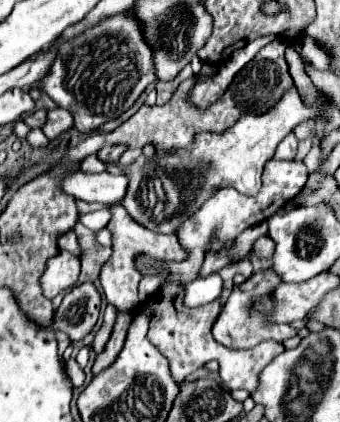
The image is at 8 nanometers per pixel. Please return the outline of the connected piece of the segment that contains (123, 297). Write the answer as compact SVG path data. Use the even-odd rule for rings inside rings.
M114 205L110 207L112 211L112 219L108 223L108 229L112 233L112 257L108 259L108 263L104 263L102 273L100 273L100 283L104 289L104 295L108 299L108 303L112 303L116 309L120 311L132 311L134 305L138 305L138 281L140 281L140 273L134 267L134 255L150 255L158 261L184 261L186 259L186 249L182 249L182 245L178 243L176 235L160 235L154 233L142 225L138 225L122 205Z

